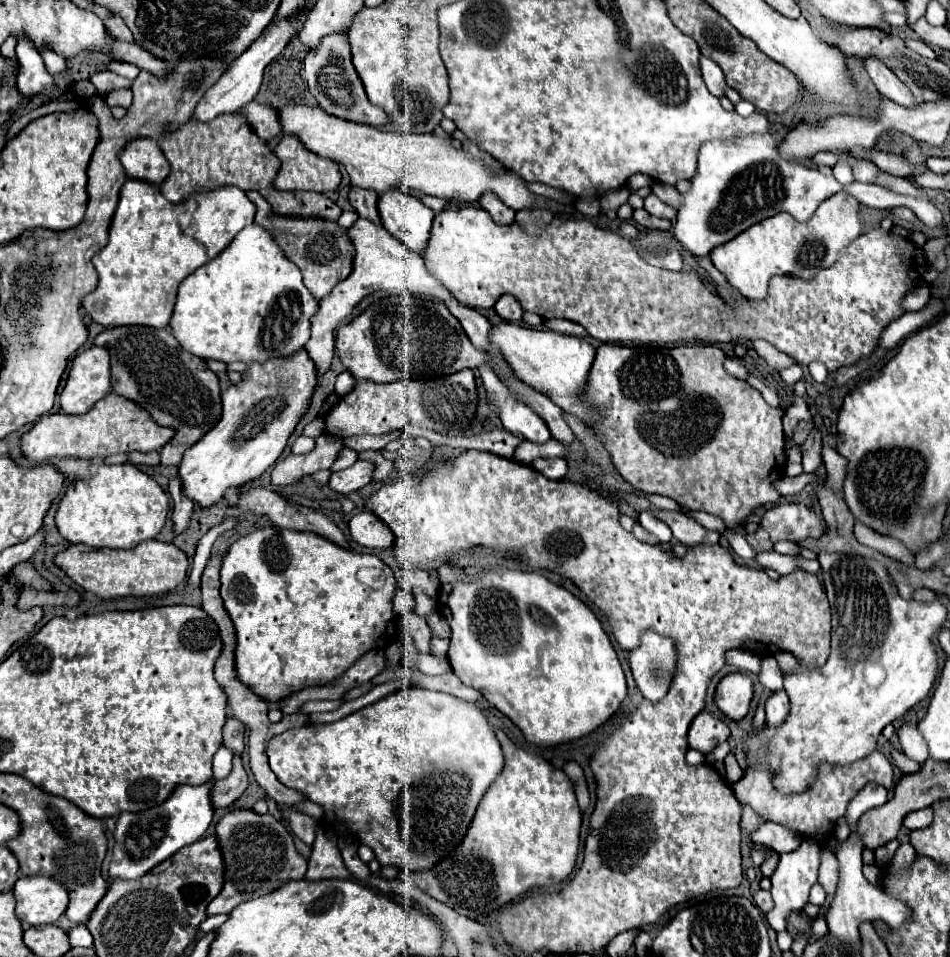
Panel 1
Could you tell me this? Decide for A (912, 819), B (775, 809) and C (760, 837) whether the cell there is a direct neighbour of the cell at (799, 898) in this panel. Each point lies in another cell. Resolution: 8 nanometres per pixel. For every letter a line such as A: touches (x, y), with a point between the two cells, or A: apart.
A: apart
B: touches (812, 839)
C: touches (792, 850)

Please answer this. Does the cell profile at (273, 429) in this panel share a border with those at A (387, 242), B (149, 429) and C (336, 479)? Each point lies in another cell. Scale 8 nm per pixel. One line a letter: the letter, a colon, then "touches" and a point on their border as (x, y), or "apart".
A: touches (312, 362)
B: apart
C: apart

